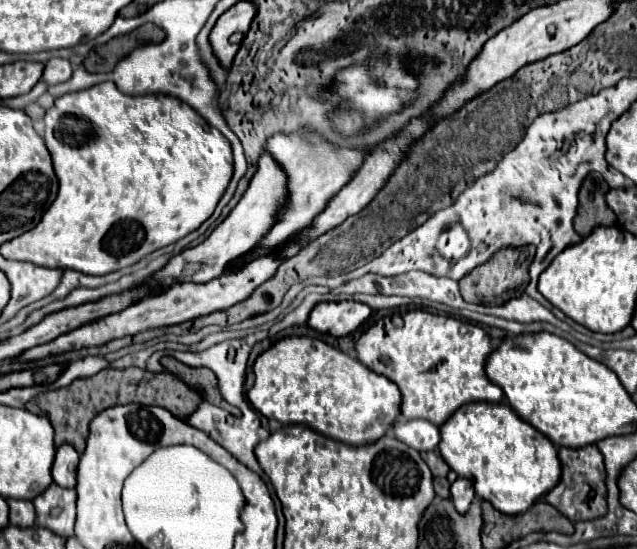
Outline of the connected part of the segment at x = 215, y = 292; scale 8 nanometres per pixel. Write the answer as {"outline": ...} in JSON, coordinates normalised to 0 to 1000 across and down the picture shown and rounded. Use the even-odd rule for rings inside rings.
{"outline":[[[419,464],[410,472],[400,472],[388,483],[381,483],[378,490],[366,494],[366,497],[350,497],[347,505],[328,512],[328,515],[275,515],[265,530],[253,534],[253,537],[240,537],[240,541],[228,541],[209,556],[203,556],[196,566],[149,581],[146,588],[133,588],[133,596],[121,596],[102,610],[93,610],[89,617],[71,625],[71,628],[58,628],[49,632],[46,639],[36,639],[33,647],[27,647],[27,661],[46,661],[46,658],[58,658],[58,654],[71,654],[77,647],[93,647],[102,639],[115,639],[115,636],[133,636],[133,632],[159,632],[177,617],[190,617],[196,610],[212,610],[218,603],[231,603],[231,599],[243,599],[243,596],[262,596],[262,592],[281,592],[290,585],[303,585],[309,577],[338,570],[338,566],[350,566],[366,559],[375,548],[385,548],[410,515],[416,515],[419,508],[425,508],[435,494],[435,486],[444,475]]]}

